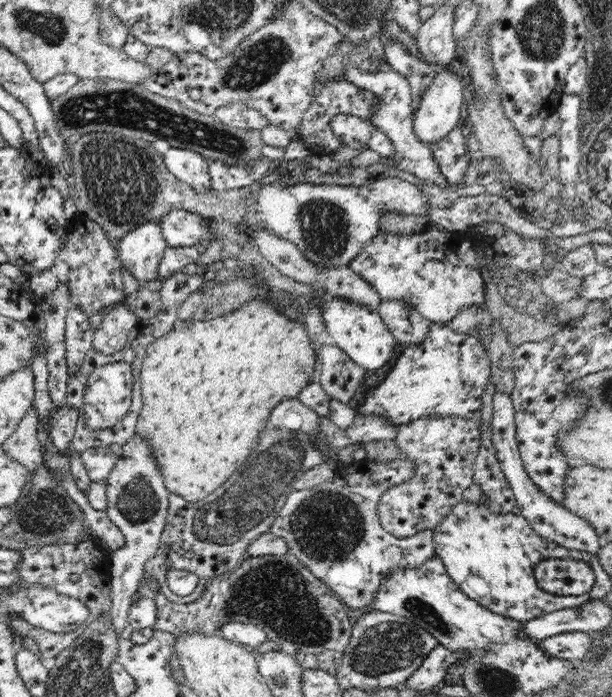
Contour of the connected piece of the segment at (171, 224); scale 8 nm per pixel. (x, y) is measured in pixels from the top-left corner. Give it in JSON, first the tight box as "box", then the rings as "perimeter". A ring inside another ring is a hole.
{"box":[158,209,214,247],"perimeter":[[[174,209],[158,220],[166,244],[172,247],[189,247],[209,243],[214,237],[206,231],[206,220],[195,212]]]}

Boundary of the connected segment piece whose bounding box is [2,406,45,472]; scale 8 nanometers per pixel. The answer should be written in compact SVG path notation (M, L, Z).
M36 407L29 408L16 430L2 445L10 458L25 466L30 472L44 464L45 440Z

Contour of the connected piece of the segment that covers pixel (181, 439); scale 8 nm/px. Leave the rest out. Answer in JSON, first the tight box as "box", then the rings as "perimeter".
{"box":[135,291,317,501],"perimeter":[[[263,291],[258,298],[252,299],[240,307],[232,308],[222,316],[212,320],[191,319],[184,323],[178,323],[170,332],[157,337],[154,342],[147,346],[141,370],[139,371],[143,406],[135,433],[148,439],[148,446],[150,451],[152,451],[152,455],[154,455],[154,460],[158,463],[160,474],[164,477],[166,489],[171,493],[182,496],[186,501],[202,501],[220,485],[223,485],[237,471],[236,468],[246,462],[250,452],[254,448],[258,448],[258,444],[260,444],[260,436],[258,434],[266,428],[266,422],[268,422],[268,416],[270,416],[272,408],[278,406],[286,398],[297,398],[303,388],[306,388],[308,384],[317,379],[317,369],[317,352],[310,342],[303,318],[293,312],[287,312],[281,302],[281,298],[277,295],[270,295]]]}

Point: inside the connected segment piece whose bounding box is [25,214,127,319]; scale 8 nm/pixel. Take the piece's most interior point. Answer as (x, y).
(88, 263)

